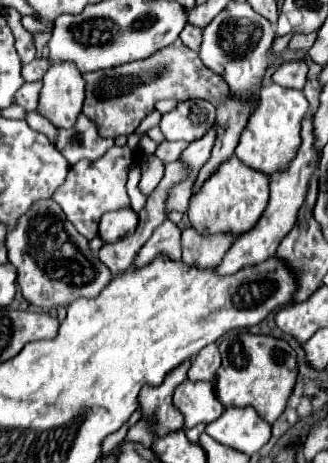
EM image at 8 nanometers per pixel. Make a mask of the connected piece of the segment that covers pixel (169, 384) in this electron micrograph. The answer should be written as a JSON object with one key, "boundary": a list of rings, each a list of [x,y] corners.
{"boundary":[[[191,361],[181,363],[181,367],[169,371],[161,387],[145,387],[141,391],[141,409],[143,417],[151,417],[155,421],[155,435],[167,435],[169,431],[183,429],[183,415],[173,405],[173,393],[175,387],[187,381],[187,371],[191,367]]]}

